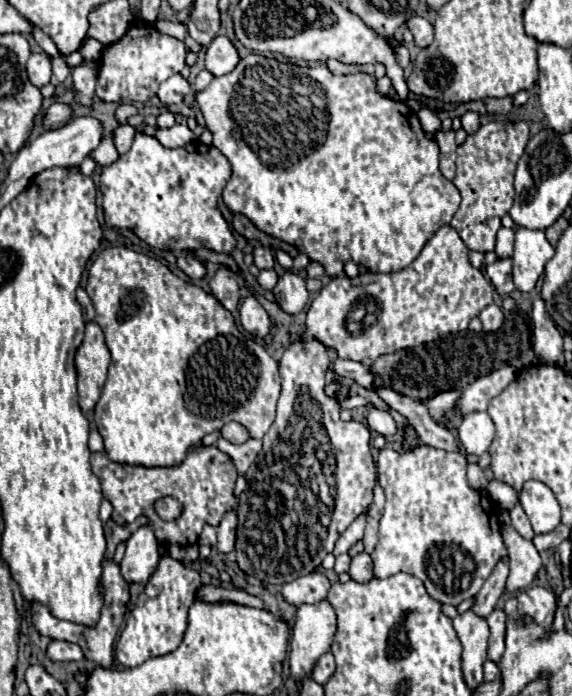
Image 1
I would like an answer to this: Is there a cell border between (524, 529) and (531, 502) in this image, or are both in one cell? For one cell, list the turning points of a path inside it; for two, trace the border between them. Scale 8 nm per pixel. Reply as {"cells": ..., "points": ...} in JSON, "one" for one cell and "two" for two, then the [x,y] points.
{"cells":"two","points":[[519,503],[522,505],[522,508],[524,509],[526,516],[528,516],[528,520],[530,521],[530,524],[532,525],[535,534]]}

